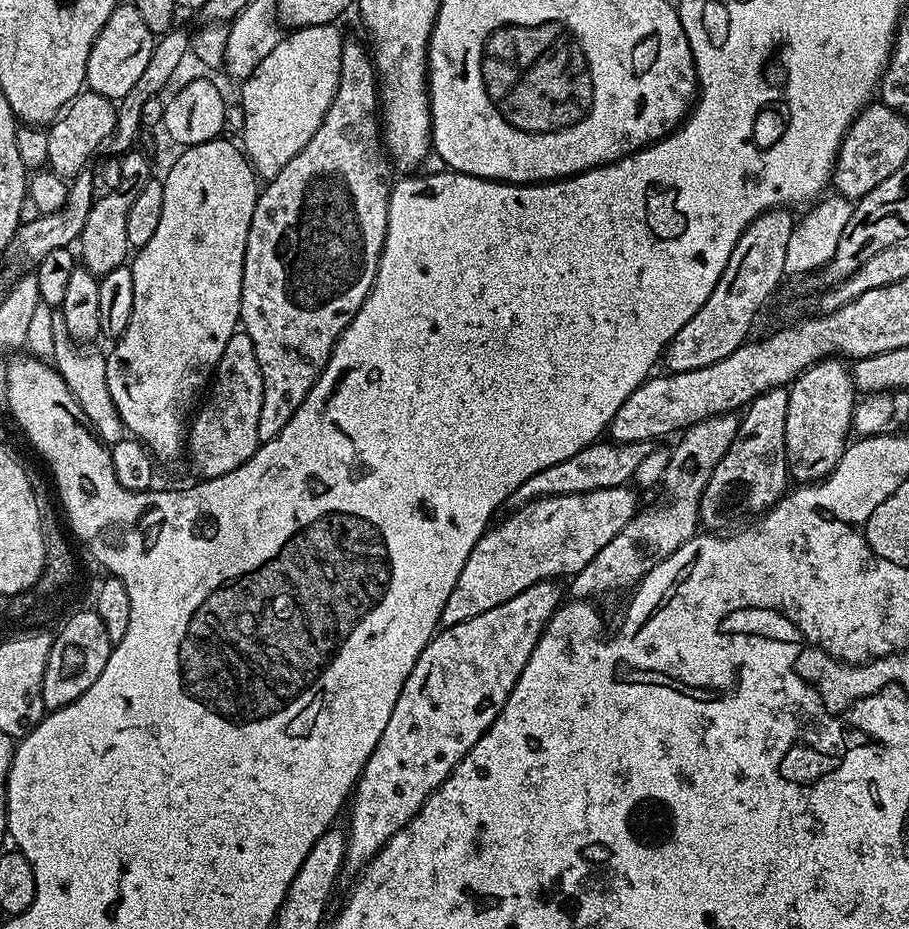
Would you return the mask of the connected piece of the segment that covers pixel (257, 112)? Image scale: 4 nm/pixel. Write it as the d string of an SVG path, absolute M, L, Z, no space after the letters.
M331 23L289 31L243 81L244 89L238 98L238 104L245 112L242 148L261 181L273 180L282 170L282 166L286 166L290 158L300 153L302 146L306 146L306 142L314 138L318 126L322 126L322 118L326 118L326 112L330 110L330 104L338 90L342 46L346 39L345 33L336 32L336 27L335 23Z

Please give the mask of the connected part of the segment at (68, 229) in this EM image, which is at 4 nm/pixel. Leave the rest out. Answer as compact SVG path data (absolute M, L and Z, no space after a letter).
M85 170L71 181L66 192L66 199L57 212L46 212L37 215L37 220L21 223L17 228L14 238L6 246L2 254L2 260L8 263L8 268L12 272L32 274L39 268L42 258L46 254L51 254L53 250L72 248L77 243L82 234L82 226L86 226L86 214L90 214L94 191L92 192L91 171Z

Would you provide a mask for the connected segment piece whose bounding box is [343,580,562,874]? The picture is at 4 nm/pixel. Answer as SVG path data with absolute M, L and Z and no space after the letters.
M543 580L494 606L494 610L486 610L486 614L478 614L449 628L441 627L422 650L414 662L414 670L410 670L402 686L402 694L398 694L398 702L394 702L394 714L390 714L390 722L386 722L386 730L382 730L382 738L378 738L378 746L374 746L374 754L370 754L351 797L352 818L346 827L345 873L363 872L364 867L380 853L384 843L405 828L414 814L420 812L426 798L446 782L458 762L466 758L474 742L490 730L494 718L498 718L502 706L506 706L506 698L514 690L544 627L562 603L558 585L556 580Z

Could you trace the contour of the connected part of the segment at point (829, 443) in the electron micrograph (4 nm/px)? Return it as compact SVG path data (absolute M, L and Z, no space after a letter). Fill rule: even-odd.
M840 358L819 360L792 381L788 388L784 441L788 471L793 481L824 480L836 469L850 440L857 399L858 393L849 365Z

